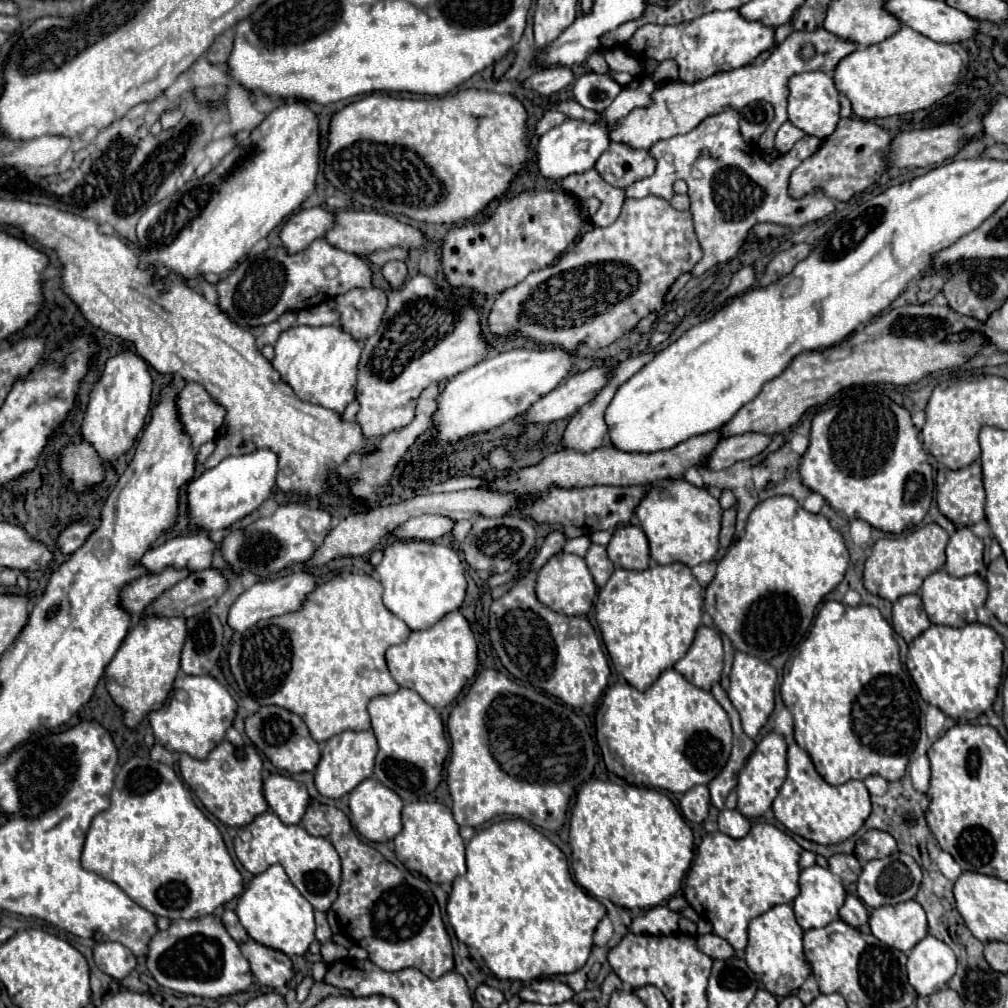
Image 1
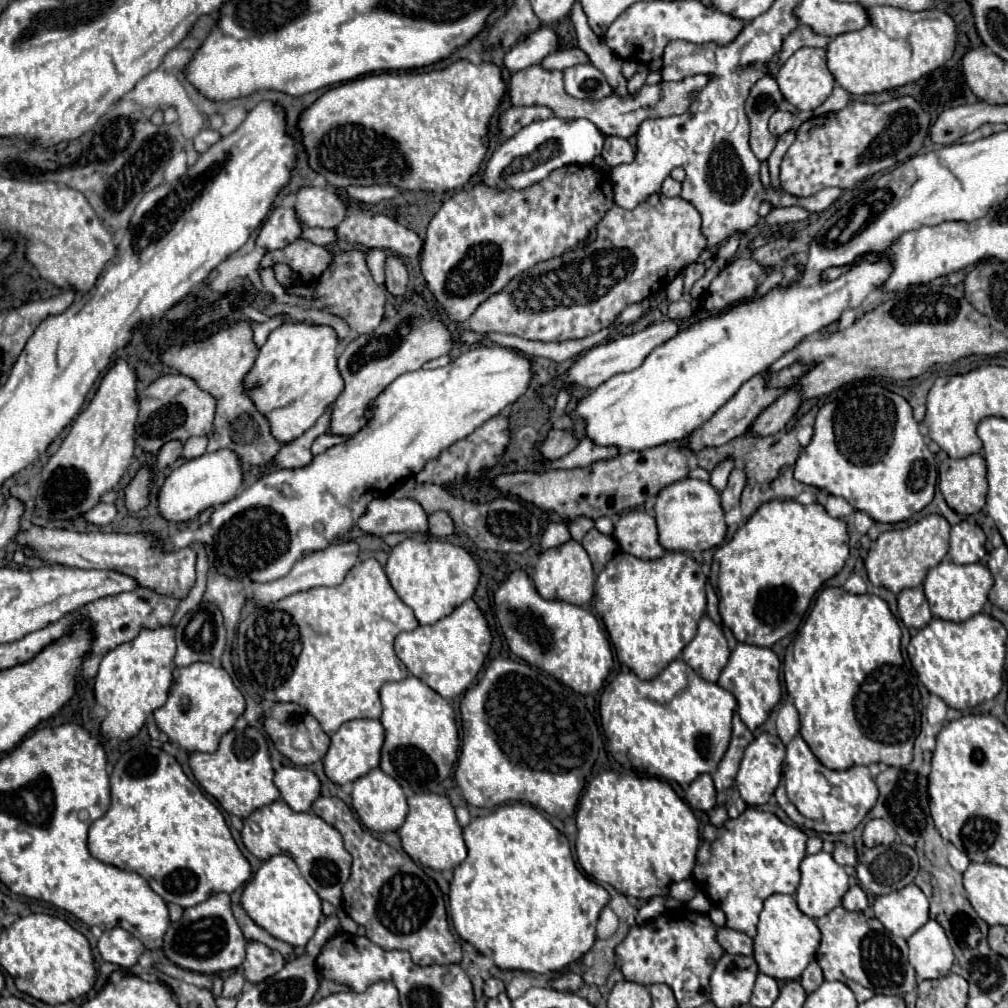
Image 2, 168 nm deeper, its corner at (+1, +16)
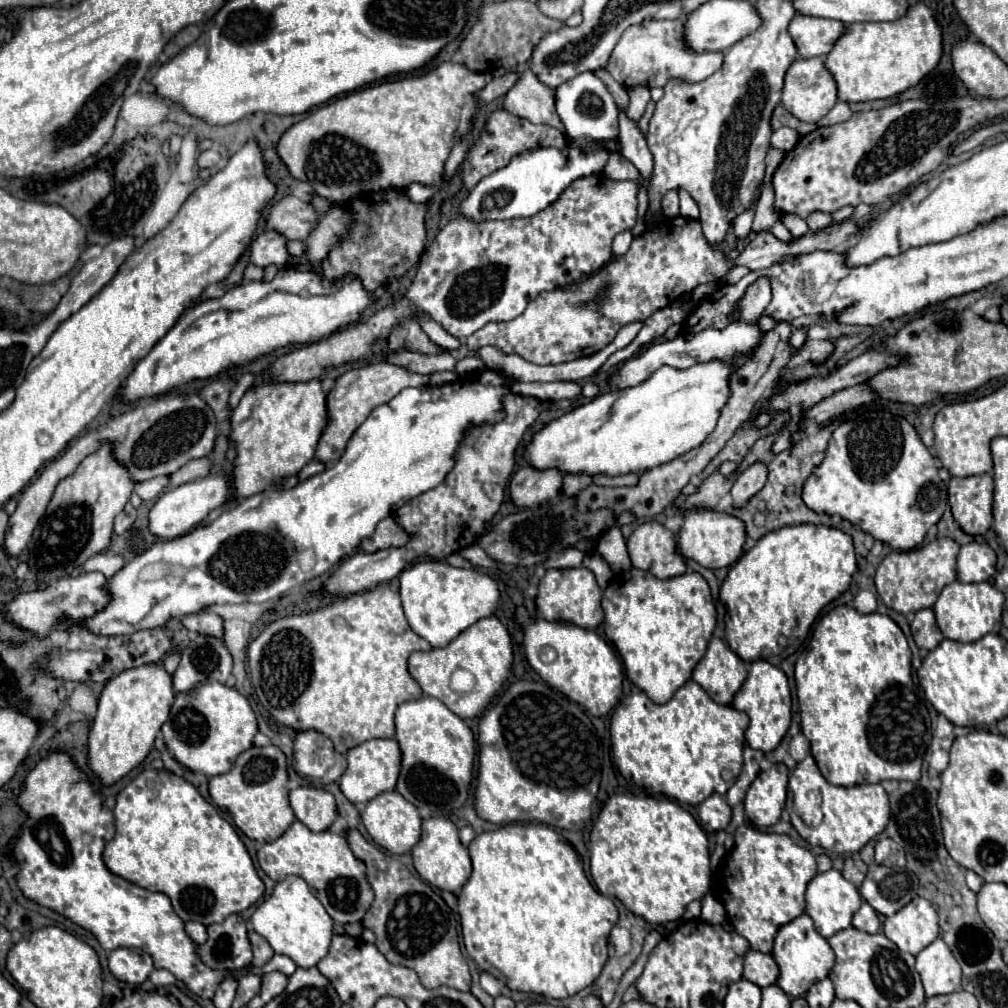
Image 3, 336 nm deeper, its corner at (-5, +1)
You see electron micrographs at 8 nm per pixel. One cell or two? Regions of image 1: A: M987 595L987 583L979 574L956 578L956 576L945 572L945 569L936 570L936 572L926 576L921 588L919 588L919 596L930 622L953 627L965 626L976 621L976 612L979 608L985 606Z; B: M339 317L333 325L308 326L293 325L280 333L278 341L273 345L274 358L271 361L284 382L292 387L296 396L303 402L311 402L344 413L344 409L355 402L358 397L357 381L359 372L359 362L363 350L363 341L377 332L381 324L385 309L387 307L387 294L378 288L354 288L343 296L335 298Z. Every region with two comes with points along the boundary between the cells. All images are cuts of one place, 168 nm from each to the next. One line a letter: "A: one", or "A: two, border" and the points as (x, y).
A: one
B: two, border (336, 321), (349, 333), (361, 342)

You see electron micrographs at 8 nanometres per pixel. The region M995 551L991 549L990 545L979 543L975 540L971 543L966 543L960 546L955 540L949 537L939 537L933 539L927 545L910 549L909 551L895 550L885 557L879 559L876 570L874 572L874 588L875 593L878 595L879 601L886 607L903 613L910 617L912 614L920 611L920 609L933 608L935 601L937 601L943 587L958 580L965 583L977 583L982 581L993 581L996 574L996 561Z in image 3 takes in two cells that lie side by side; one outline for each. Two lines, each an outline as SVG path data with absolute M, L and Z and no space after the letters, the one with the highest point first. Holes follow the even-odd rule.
M939 537L933 539L927 545L910 549L909 551L895 550L885 557L879 559L874 572L874 588L879 601L886 607L903 613L910 617L920 609L933 608L943 587L957 580L957 555L960 551L959 543L949 537Z
M975 540L960 546L957 555L957 580L965 583L993 581L996 574L995 551L990 545Z

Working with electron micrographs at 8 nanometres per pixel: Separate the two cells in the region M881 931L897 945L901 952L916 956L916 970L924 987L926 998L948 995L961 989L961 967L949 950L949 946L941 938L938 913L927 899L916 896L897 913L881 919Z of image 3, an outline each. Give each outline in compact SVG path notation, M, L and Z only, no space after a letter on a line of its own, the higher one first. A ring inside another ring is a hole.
M916 896L897 913L881 919L881 931L901 952L916 956L940 936L938 913L931 902Z
M941 936L916 955L916 970L926 998L960 990L962 970Z

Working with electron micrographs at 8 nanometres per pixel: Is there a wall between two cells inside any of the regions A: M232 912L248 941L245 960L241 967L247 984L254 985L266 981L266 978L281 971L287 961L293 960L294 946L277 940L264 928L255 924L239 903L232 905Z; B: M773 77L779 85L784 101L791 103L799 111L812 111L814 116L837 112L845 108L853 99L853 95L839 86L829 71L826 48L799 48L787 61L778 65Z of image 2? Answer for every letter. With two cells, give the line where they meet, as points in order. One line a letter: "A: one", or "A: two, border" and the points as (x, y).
A: two, border (248, 942), (258, 941), (265, 943), (274, 950), (277, 950), (287, 960)
B: two, border (836, 83), (830, 94), (817, 107), (811, 110)

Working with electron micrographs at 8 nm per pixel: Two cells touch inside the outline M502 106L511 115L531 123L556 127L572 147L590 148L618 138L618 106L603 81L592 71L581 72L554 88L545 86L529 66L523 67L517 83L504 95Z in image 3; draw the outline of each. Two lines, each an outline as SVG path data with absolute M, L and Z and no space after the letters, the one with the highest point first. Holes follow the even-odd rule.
M529 66L523 67L517 83L504 95L502 106L511 115L527 119L531 123L556 127L569 143L571 139L566 135L565 125L556 111L555 90L554 87L545 86Z
M581 72L556 87L554 99L558 118L565 125L572 147L590 148L600 146L608 139L618 138L618 106L608 88L605 88L603 81L596 77L594 72Z

